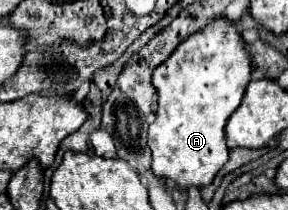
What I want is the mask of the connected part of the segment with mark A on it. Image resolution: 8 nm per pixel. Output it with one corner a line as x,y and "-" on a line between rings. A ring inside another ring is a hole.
225,17
209,21
203,29
187,37
179,47
153,71
153,87
159,97
155,121
149,125
149,147
153,151
153,171
157,177
173,179
181,189
191,185
203,187
213,181
217,171
229,157
225,125
241,103
241,97
251,81
253,65
251,55
245,49
245,41
237,25

